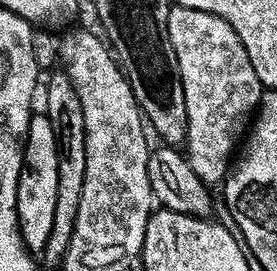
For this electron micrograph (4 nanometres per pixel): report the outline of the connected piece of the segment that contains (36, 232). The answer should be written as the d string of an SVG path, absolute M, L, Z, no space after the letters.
M44 114L34 115L25 140L25 162L17 187L17 225L26 248L34 254L44 253L51 225L55 219L55 193L59 183L59 154L55 130Z

